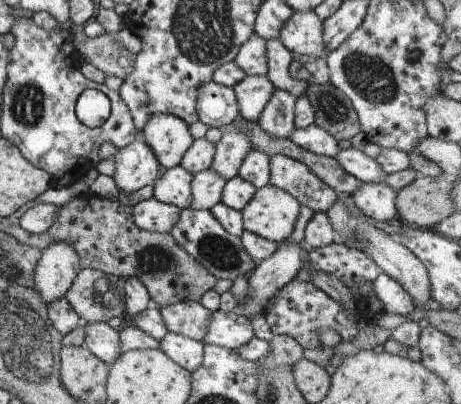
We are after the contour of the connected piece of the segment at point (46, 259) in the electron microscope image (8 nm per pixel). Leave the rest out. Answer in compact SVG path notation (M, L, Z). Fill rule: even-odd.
M54 242L42 251L35 269L35 287L46 304L64 298L82 271L72 243Z

